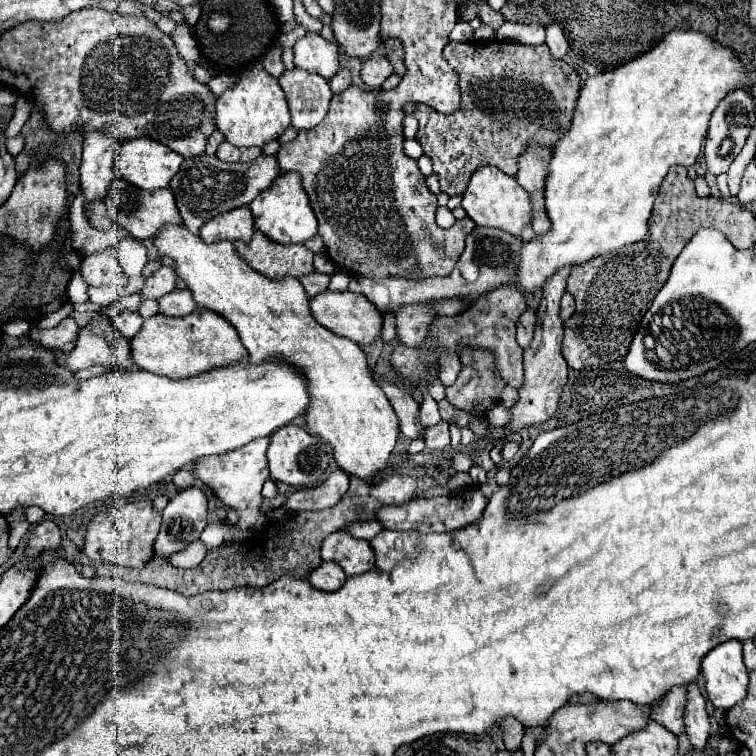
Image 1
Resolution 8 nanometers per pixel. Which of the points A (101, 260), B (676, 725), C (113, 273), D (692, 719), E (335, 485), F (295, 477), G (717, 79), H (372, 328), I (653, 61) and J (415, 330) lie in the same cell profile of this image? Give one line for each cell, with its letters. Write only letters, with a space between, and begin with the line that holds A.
A C
B
D
E
F
G I
H
J

